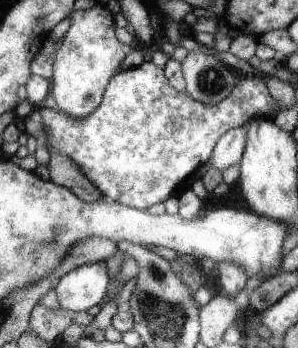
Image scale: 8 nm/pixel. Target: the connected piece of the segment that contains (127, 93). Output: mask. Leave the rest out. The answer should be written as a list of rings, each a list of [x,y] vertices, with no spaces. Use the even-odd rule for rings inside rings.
[[[152,61],[143,62],[132,69],[119,70],[107,85],[99,107],[85,119],[73,119],[57,111],[51,104],[40,107],[39,114],[49,139],[36,138],[38,146],[51,145],[55,151],[61,151],[77,163],[77,167],[94,183],[101,195],[121,205],[140,210],[147,210],[155,203],[164,202],[176,196],[181,187],[194,177],[206,162],[210,161],[216,143],[232,129],[244,126],[251,119],[271,117],[279,109],[279,103],[265,81],[260,76],[242,75],[241,81],[233,87],[232,94],[217,105],[199,103],[188,93],[175,91],[163,69],[153,65]]]

